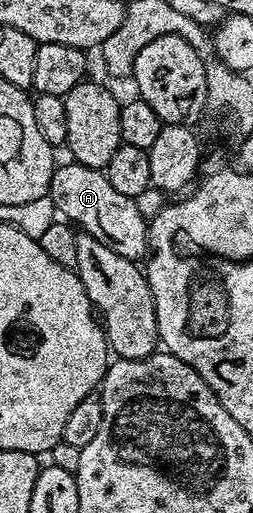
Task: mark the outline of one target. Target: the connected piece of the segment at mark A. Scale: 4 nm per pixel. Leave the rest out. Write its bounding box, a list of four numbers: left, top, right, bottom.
[50,162,149,261]

